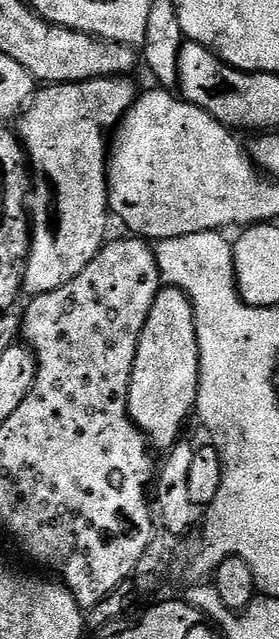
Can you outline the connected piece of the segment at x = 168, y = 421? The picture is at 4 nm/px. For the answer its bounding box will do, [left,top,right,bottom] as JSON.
[128,287,200,450]

